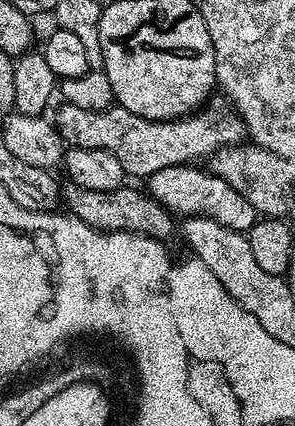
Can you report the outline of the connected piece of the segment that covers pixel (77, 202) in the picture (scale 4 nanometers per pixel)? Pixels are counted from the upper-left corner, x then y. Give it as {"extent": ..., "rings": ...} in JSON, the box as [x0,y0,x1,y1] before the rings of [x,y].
{"extent":[61,182,175,241],"rings":[[[66,182],[61,188],[64,210],[79,217],[79,221],[91,225],[91,229],[96,231],[134,231],[152,239],[169,241],[169,238],[175,235],[174,216],[144,190],[136,191],[129,186],[122,185],[110,191],[100,191],[83,189],[83,185]]]}

